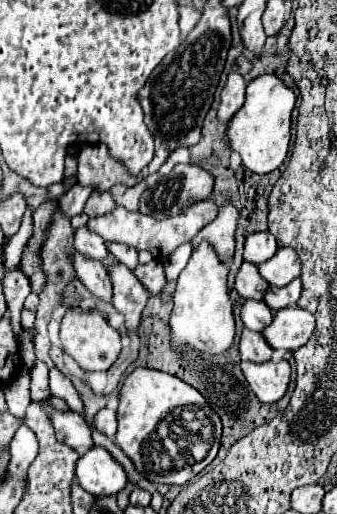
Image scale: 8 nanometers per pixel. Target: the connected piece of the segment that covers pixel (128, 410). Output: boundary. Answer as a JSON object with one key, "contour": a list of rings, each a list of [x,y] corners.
{"contour":[[[135,368],[125,380],[123,380],[123,386],[121,386],[121,392],[119,392],[119,412],[117,412],[117,420],[119,420],[119,428],[117,428],[117,434],[115,434],[115,444],[133,460],[137,472],[141,476],[145,476],[149,482],[155,482],[155,484],[161,484],[167,480],[181,480],[179,484],[183,484],[185,478],[185,472],[179,470],[179,472],[163,472],[159,474],[157,472],[157,464],[153,460],[153,442],[151,442],[151,436],[157,432],[157,424],[161,422],[171,413],[171,410],[176,408],[183,408],[183,406],[193,406],[193,408],[203,408],[205,412],[213,414],[205,402],[205,398],[201,394],[197,394],[197,390],[189,386],[184,381],[177,377],[149,368]]]}

